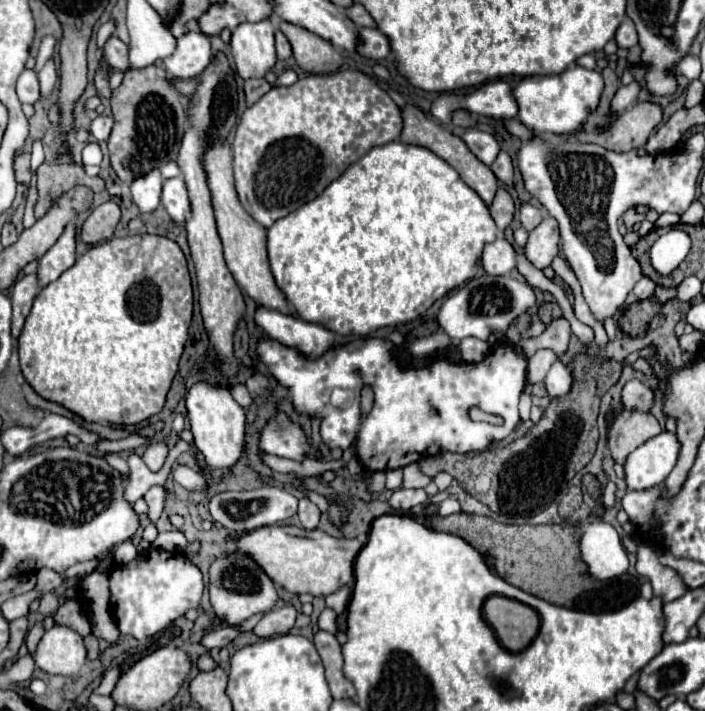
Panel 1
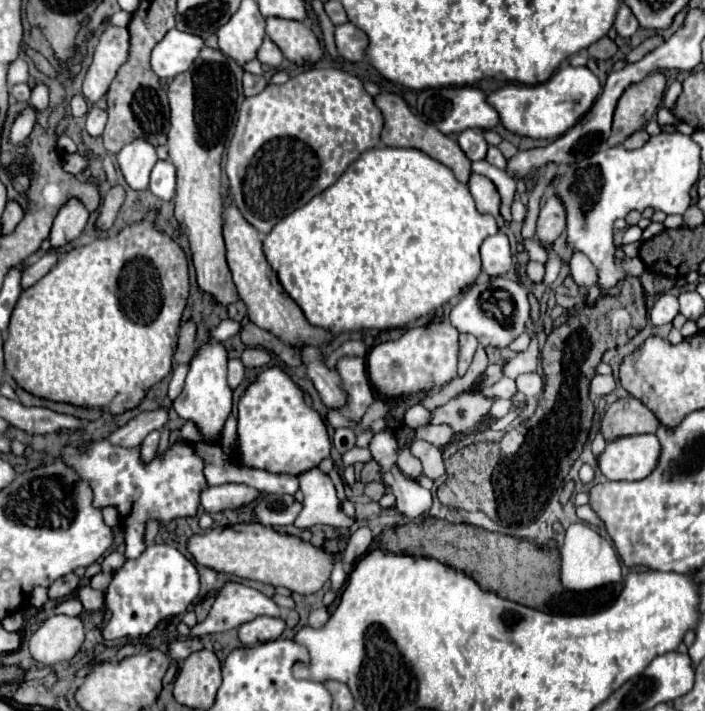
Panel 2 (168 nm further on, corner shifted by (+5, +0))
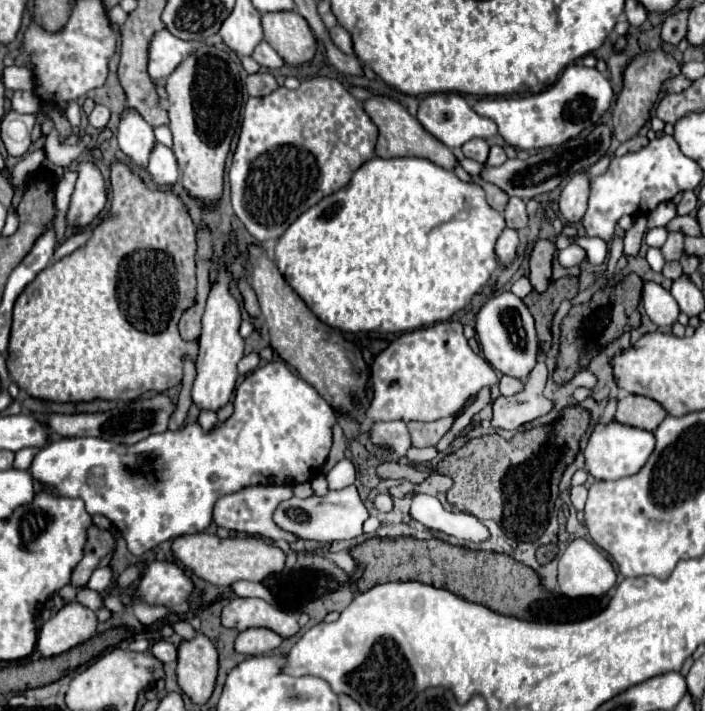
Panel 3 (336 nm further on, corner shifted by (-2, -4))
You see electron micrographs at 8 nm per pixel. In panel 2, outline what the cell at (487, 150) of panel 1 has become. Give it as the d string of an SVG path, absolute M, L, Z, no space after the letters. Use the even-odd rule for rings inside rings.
M466 129L458 135L458 145L460 149L466 153L466 157L470 161L480 161L486 157L486 151L488 151L488 145L482 137L480 131L474 131L474 129Z

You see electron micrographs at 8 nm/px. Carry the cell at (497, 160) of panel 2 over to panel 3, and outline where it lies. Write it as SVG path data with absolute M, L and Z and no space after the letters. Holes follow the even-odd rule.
M493 145L493 147L491 147L491 153L489 153L489 159L487 159L487 165L491 165L491 167L499 167L499 165L503 165L505 161L507 161L507 155L505 155L503 147Z

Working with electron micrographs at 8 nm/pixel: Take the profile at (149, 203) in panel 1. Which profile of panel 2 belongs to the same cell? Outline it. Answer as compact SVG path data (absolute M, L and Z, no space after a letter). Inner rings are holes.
M134 139L132 143L124 145L118 151L120 171L122 171L124 179L128 181L128 185L136 191L148 189L150 171L156 161L158 161L156 149L146 139Z

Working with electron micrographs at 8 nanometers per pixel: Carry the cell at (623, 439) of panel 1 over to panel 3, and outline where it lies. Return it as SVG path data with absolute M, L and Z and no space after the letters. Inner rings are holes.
M627 395L617 403L615 421L627 427L637 427L645 431L655 431L661 421L667 417L663 407L655 403L653 399L641 397L641 395Z

